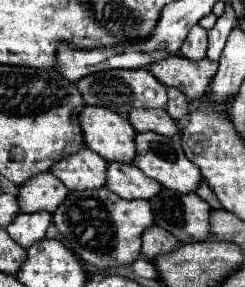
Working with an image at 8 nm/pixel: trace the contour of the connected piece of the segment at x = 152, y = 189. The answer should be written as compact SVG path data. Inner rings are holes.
M108 163L106 187L122 199L152 199L160 191L160 183L146 177L130 163Z

